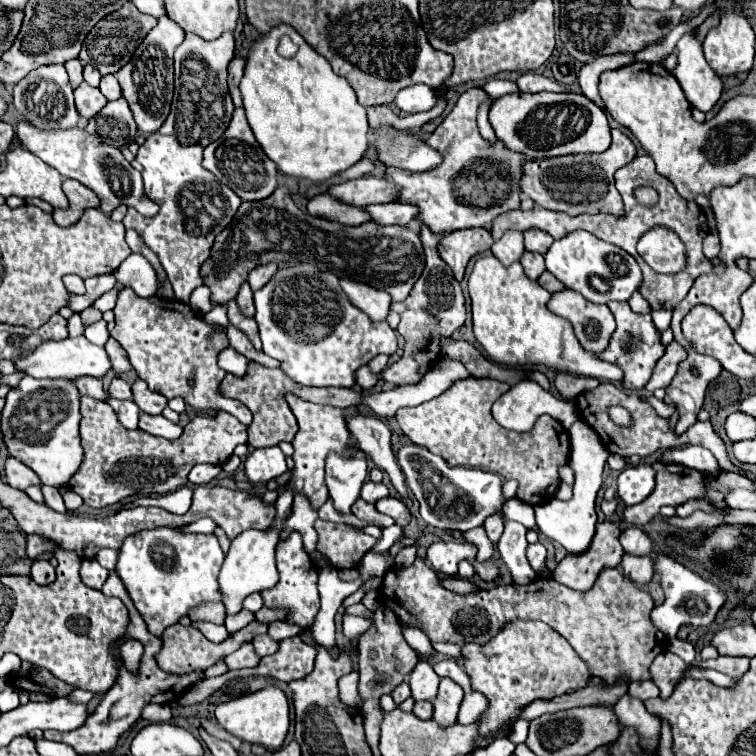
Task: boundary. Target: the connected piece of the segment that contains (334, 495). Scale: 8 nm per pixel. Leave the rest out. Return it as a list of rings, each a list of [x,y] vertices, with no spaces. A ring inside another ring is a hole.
[[[356,450],[354,456],[342,458],[342,456],[328,456],[326,460],[326,486],[328,494],[334,502],[336,512],[342,516],[352,514],[352,504],[360,496],[360,486],[364,484],[368,476],[368,464],[364,452]]]

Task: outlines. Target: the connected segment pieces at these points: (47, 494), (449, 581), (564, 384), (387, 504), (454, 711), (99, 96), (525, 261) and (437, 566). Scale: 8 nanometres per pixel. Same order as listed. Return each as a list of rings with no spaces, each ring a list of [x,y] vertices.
[[[44,486],[44,488],[42,488],[42,494],[44,494],[44,500],[46,500],[46,506],[54,508],[56,512],[68,512],[68,510],[66,510],[66,506],[64,506],[62,494],[58,492],[58,488],[50,488],[50,486]]]
[[[444,578],[444,586],[452,592],[458,592],[458,594],[472,594],[472,592],[478,592],[480,588],[470,582],[470,580],[462,580],[462,578]]]
[[[558,374],[554,386],[560,390],[560,394],[570,400],[572,396],[578,396],[580,392],[594,390],[600,384],[596,378],[586,378],[586,376],[574,376],[574,374]]]
[[[388,496],[384,500],[378,500],[376,510],[386,514],[386,516],[392,516],[396,520],[396,524],[400,524],[400,526],[406,526],[410,522],[410,518],[412,518],[406,504],[402,500],[398,500],[398,498],[392,498],[392,496]]]
[[[450,678],[440,680],[438,696],[434,700],[434,720],[442,728],[454,726],[458,722],[458,706],[460,706],[462,696],[464,696],[464,692],[454,680],[450,680]]]
[[[82,82],[74,90],[74,98],[76,98],[76,108],[84,120],[90,120],[92,116],[96,116],[96,112],[100,112],[100,108],[104,108],[104,104],[108,102],[98,88],[86,82]]]
[[[524,252],[524,256],[520,258],[520,264],[524,268],[524,274],[530,280],[538,280],[538,276],[546,270],[544,256],[542,254],[534,254],[534,252]]]
[[[440,540],[428,546],[426,554],[432,568],[444,576],[454,576],[458,572],[460,560],[476,560],[476,546],[462,540]]]

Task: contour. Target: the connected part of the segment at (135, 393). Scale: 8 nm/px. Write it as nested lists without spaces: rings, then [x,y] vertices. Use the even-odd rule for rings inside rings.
[[[136,380],[132,384],[132,400],[146,414],[162,414],[168,404],[168,398],[160,392],[152,392],[144,380]]]

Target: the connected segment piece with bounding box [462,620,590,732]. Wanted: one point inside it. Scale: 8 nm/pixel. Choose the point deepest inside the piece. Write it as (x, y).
(528, 660)

